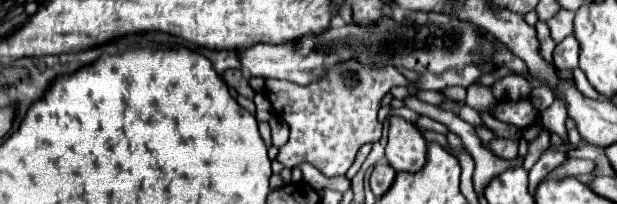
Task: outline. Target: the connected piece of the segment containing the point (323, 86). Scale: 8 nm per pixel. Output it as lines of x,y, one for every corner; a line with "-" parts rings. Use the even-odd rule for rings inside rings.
359,62
337,64
323,80
309,86
299,86
289,80
267,80
267,98
275,114
291,128
289,142
279,148
277,160
287,168
309,162
329,178
343,176
353,164
357,150
381,138
377,112
381,98
391,86
407,86
407,80
397,68
375,70

